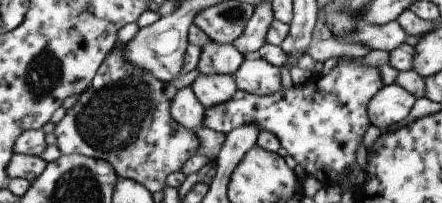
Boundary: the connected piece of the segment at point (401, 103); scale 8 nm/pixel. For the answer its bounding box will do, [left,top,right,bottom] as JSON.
[367,84,415,131]

